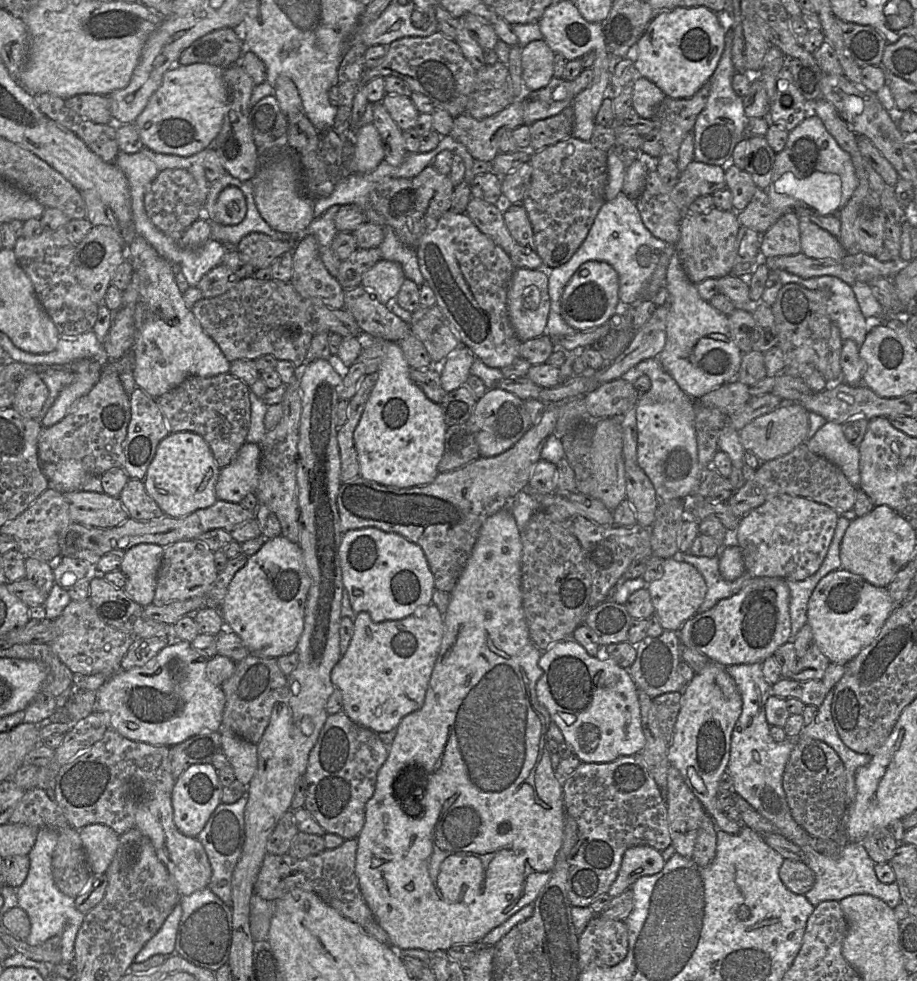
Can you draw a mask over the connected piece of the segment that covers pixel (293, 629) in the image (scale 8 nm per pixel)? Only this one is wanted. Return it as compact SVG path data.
M283 536L266 539L262 547L247 558L246 564L232 578L219 612L227 631L234 632L250 655L260 658L274 658L295 652L304 629L304 610L310 588L302 550L296 543Z

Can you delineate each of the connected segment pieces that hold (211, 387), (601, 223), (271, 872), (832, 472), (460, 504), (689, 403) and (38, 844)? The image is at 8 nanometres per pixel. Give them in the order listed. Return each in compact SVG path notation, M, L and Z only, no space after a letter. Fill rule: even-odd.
M230 373L213 377L190 376L180 385L155 399L170 433L189 431L200 435L208 444L220 469L229 466L245 442L250 424L249 386Z
M620 192L613 200L606 201L599 209L586 238L579 246L577 251L572 255L572 257L565 264L551 270L546 270L548 272L548 295L550 298L550 309L544 335L550 337L553 343L553 338L555 337L573 335L577 332L576 329L568 325L562 318L560 311L560 299L566 284L569 282L570 278L573 276L580 265L588 261L602 261L610 264L615 269L619 277L618 296L621 307L630 306L639 300L644 300L641 299L641 291L643 289L643 286L654 273L659 262L660 255L662 251L665 250L665 247L667 245L668 244L666 242L654 237L651 232L645 227L635 201L632 198L628 197L625 193ZM640 247L646 248L649 259L649 264L647 267L643 267L638 264L638 257L644 255L642 253L640 254Z
M349 839L333 850L325 849L304 859L293 858L288 853L267 853L254 884L254 894L263 900L276 901L294 889L312 892L342 916L360 926L369 936L383 944L390 944L388 934L377 922L361 893L356 875L356 851L357 839Z
M804 442L784 456L762 462L752 479L735 491L727 500L727 504L736 517L743 518L770 498L788 494L827 505L841 516L853 509L856 502L856 493L857 487L848 481L838 466L813 453Z
M554 402L554 403L545 403L546 410L542 416L542 418L535 424L532 425L531 428L507 451L503 452L502 454L499 454L494 457L479 457L478 459L458 468L452 471L442 472L438 473L436 478L427 485L424 486L417 486L407 489L400 489L400 488L394 488L394 487L387 487L380 485L376 482L369 481L364 479L361 476L358 476L348 482L342 483L338 492L337 496L337 508L340 518L340 526L341 526L341 532L344 535L346 532L354 529L361 529L361 528L377 528L384 532L388 533L396 533L407 539L408 541L411 541L418 546L421 547L423 550L425 557L427 559L429 568L433 574L434 577L434 585L435 589L450 593L453 588L455 587L469 557L471 554L471 551L473 549L473 546L477 540L480 528L483 524L483 522L491 516L492 514L496 513L497 511L503 509L506 505L508 505L512 500L513 497L520 491L522 491L525 487L529 486L530 477L532 474L532 471L537 464L537 462L540 459L540 455L542 452L542 448L545 444L545 441L547 438L554 434L556 423L559 417L559 410L562 407L562 405L566 404L567 402Z
M656 357L641 361L627 371L622 378L633 384L642 375L649 377L651 387L646 393L639 395L636 403L637 463L653 484L659 503L673 499L685 499L696 492L704 474L698 461L695 400L678 386Z
M52 828L39 829L35 844L28 854L28 875L23 884L16 889L16 893L18 907L28 914L31 923L31 932L25 941L31 946L38 946L54 936L59 936L61 963L73 963L75 940L85 914L76 908L75 898L63 894L53 880L52 857L58 838L59 832Z

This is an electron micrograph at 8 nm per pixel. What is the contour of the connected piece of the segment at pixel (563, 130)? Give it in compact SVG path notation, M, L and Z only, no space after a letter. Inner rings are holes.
M571 106L564 108L557 115L538 120L530 127L530 146L531 153L554 145L572 136L574 123L574 111Z

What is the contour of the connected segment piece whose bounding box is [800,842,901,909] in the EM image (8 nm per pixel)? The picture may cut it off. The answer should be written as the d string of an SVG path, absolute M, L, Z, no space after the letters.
M847 842L839 849L837 855L825 855L814 850L808 843L800 843L803 846L803 862L814 872L815 883L804 894L807 900L817 906L822 901L840 901L843 898L855 894L868 894L884 901L891 908L895 908L901 902L901 895L896 882L885 884L879 881L875 873L875 862L870 858L866 848L861 842Z

